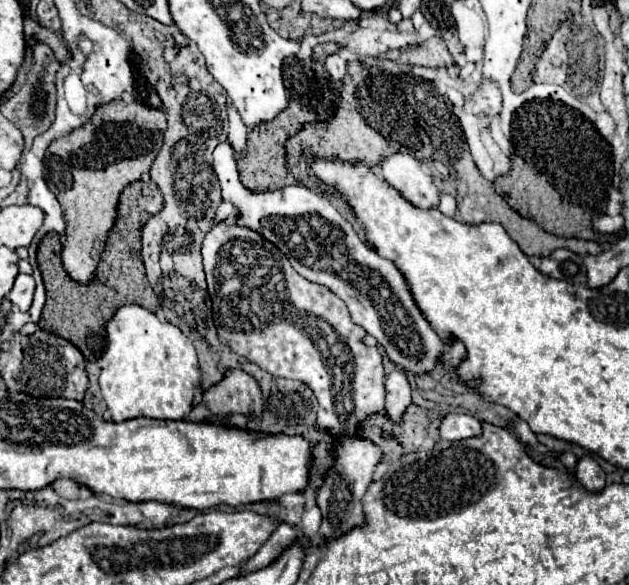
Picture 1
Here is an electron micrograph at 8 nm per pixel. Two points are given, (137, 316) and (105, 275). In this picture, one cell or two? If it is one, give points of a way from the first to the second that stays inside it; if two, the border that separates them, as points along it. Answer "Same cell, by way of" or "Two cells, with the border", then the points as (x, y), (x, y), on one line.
Two cells, with the border (102, 361), (107, 345), (106, 325), (108, 319), (111, 319), (112, 315), (120, 307), (135, 303), (158, 313)

